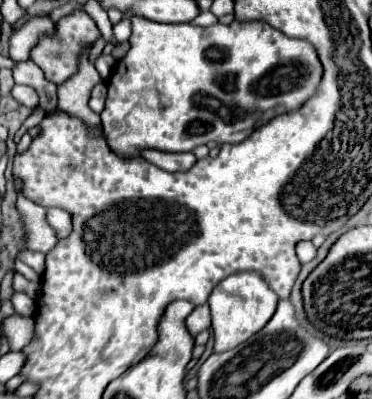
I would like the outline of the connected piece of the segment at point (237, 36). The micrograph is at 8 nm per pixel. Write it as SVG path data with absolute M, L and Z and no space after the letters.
M132 16L132 36L130 36L130 50L126 54L126 64L124 58L116 64L114 74L108 82L108 96L106 96L106 106L100 114L102 118L102 126L104 126L104 138L106 144L110 146L110 150L114 154L118 154L120 158L136 158L140 156L140 152L144 148L152 148L152 150L162 150L162 152L192 152L196 146L202 146L210 140L224 144L224 142L242 142L246 136L238 136L240 132L252 132L252 128L258 128L260 124L264 124L264 114L272 112L282 114L282 112L290 112L300 108L318 88L320 78L322 78L322 66L320 60L316 58L316 50L312 50L310 42L304 42L300 38L288 38L286 34L282 34L280 30L268 26L266 22L232 22L228 26L224 24L212 24L206 28L200 26L192 26L192 24L160 24L160 22L152 22L146 20L142 16Z

